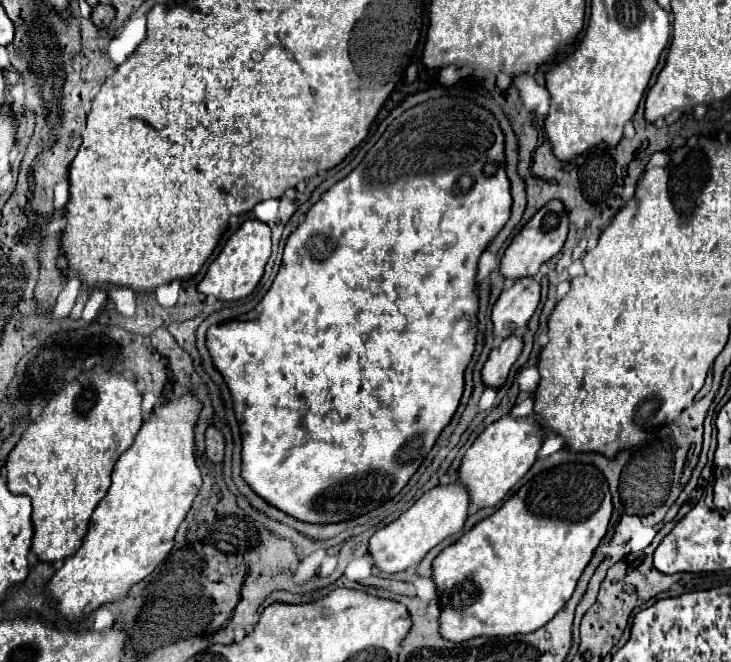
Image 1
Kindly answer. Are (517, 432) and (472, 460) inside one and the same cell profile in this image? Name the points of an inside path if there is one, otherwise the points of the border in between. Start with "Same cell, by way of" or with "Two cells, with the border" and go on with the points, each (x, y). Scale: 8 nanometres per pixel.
Same cell, by way of (492, 455)

